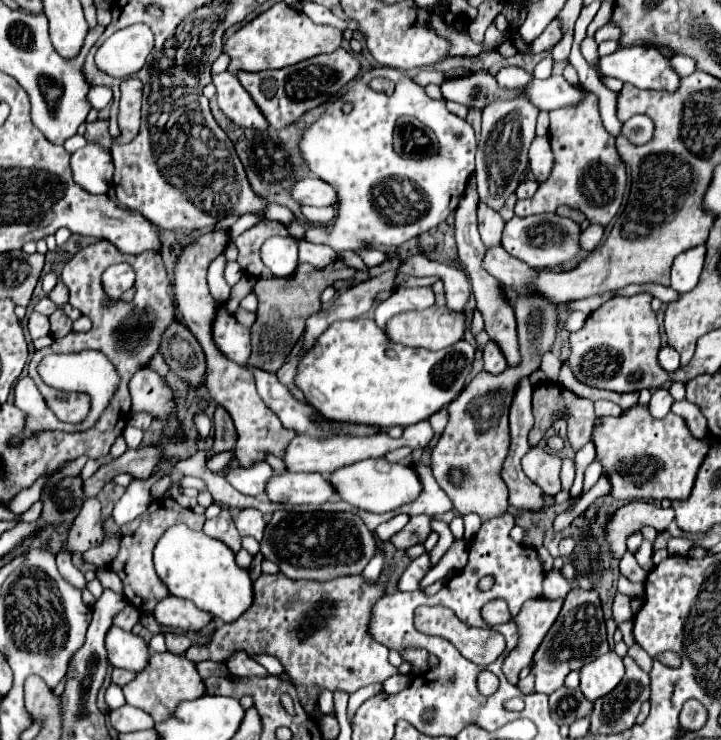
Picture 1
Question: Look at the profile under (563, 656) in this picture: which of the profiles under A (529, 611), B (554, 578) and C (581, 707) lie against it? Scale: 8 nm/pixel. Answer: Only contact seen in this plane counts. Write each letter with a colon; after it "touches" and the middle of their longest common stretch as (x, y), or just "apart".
A: touches (546, 633)
B: touches (567, 592)
C: touches (557, 689)

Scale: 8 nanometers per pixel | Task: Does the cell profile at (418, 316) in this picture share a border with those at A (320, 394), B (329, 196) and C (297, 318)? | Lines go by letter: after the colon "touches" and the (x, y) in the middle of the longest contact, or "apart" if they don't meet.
A: touches (419, 348)
B: apart
C: apart

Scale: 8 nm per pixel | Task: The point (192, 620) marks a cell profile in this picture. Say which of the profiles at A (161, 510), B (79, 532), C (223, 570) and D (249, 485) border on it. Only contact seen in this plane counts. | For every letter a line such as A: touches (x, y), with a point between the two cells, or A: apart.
A: touches (160, 601)
B: apart
C: touches (194, 604)
D: apart

